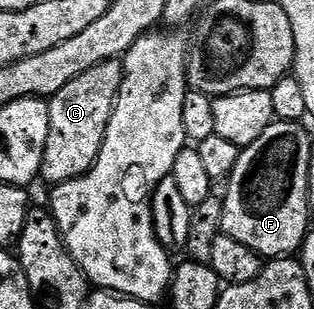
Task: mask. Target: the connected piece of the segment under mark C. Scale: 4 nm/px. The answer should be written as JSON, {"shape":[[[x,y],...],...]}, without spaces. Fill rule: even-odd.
{"shape":[[[110,59],[104,63],[93,65],[93,69],[85,69],[81,77],[73,77],[65,89],[61,89],[49,100],[49,141],[45,141],[45,153],[41,161],[39,179],[47,185],[73,181],[89,173],[101,153],[101,145],[105,141],[105,129],[111,120],[115,108],[115,98],[119,95],[123,80],[123,65],[120,60]]]}

